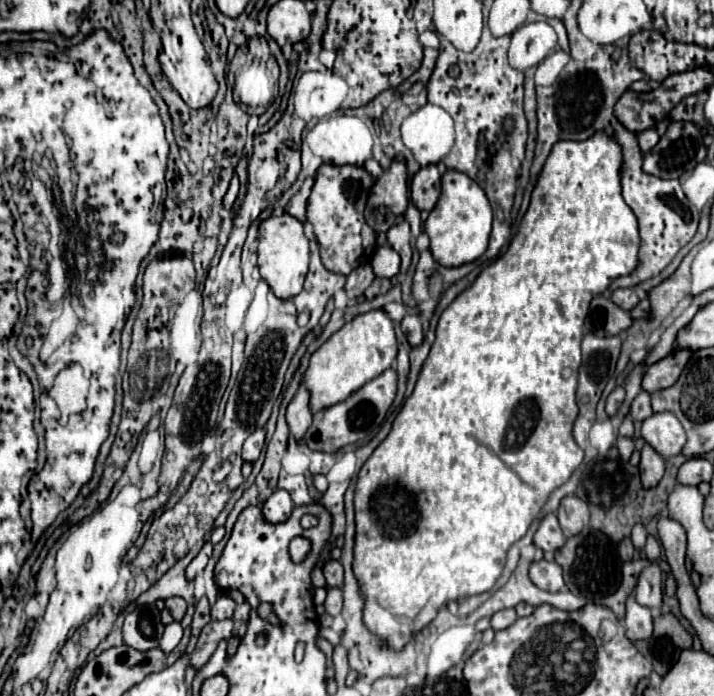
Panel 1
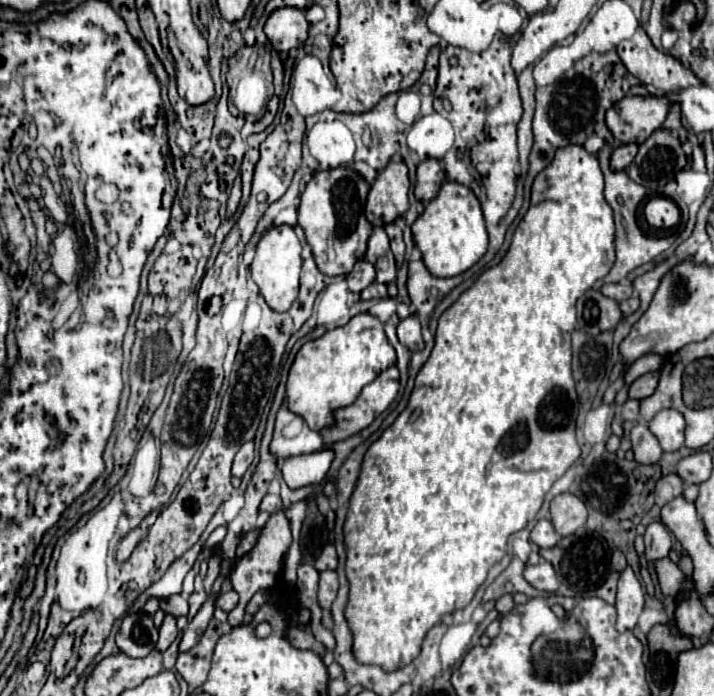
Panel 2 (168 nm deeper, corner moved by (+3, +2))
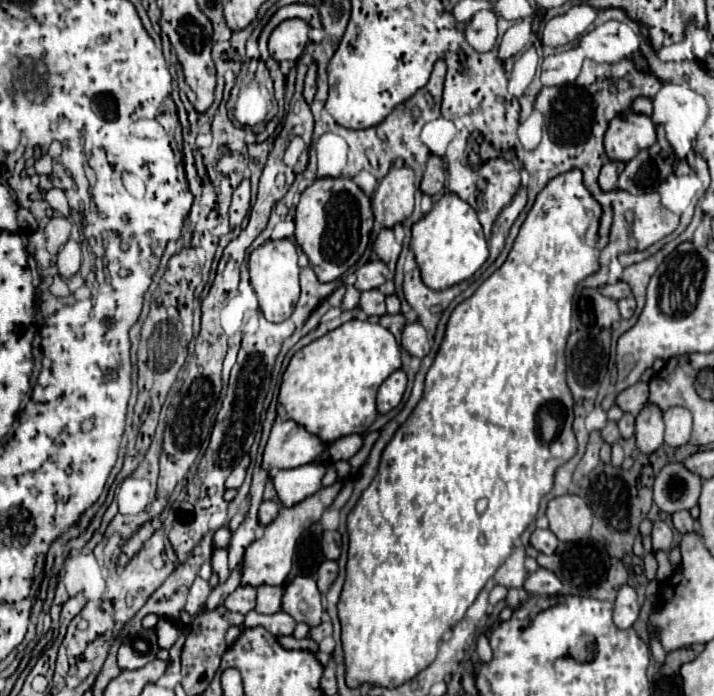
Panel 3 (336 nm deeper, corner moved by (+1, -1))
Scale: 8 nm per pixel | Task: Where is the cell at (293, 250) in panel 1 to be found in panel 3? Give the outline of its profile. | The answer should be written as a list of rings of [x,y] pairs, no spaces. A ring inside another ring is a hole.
[[[288,238],[268,240],[266,244],[262,244],[260,248],[256,248],[250,254],[248,270],[250,270],[252,288],[258,296],[258,302],[260,302],[264,316],[270,322],[286,320],[292,314],[294,304],[298,302],[298,296],[300,296],[300,284],[298,284],[300,266],[298,266],[298,252],[296,252],[294,242]]]

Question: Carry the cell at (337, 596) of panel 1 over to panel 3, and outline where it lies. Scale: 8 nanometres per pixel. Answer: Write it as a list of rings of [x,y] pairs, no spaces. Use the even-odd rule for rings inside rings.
[[[332,560],[322,562],[322,566],[318,568],[318,588],[320,588],[320,592],[322,592],[324,596],[326,596],[326,592],[330,590],[332,582],[336,580],[336,576],[338,576],[338,564],[332,562]]]

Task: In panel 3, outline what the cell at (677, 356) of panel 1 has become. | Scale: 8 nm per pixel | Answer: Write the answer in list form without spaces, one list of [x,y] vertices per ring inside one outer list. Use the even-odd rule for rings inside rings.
[[[638,382],[630,388],[626,388],[624,392],[618,394],[616,398],[616,404],[624,410],[624,412],[630,412],[630,414],[638,414],[648,402],[648,384],[646,382]]]

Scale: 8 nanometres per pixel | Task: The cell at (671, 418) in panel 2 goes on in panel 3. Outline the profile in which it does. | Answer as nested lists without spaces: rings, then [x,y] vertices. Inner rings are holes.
[[[674,406],[664,412],[664,424],[666,424],[666,434],[664,442],[672,448],[684,446],[690,440],[690,430],[692,430],[692,414],[686,408]]]

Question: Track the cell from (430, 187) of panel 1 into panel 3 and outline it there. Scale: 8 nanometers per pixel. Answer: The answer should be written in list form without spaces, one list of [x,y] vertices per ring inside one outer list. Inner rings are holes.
[[[430,156],[428,164],[426,164],[426,172],[424,172],[422,182],[420,182],[420,190],[428,196],[436,196],[438,192],[442,192],[444,180],[446,180],[446,172],[444,172],[442,158]]]

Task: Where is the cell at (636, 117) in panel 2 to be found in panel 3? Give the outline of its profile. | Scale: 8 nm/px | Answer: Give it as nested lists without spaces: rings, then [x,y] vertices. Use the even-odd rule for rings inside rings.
[[[620,114],[616,116],[604,138],[604,148],[610,160],[632,160],[642,148],[650,148],[656,142],[656,124],[646,114]]]

